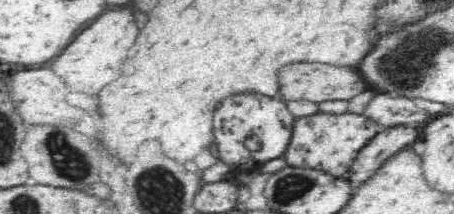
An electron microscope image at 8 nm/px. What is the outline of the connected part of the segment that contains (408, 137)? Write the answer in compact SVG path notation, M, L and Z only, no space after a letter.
M393 124L383 127L368 146L363 148L356 161L350 166L348 176L353 184L365 182L385 160L407 148L419 138L419 132L409 124Z

